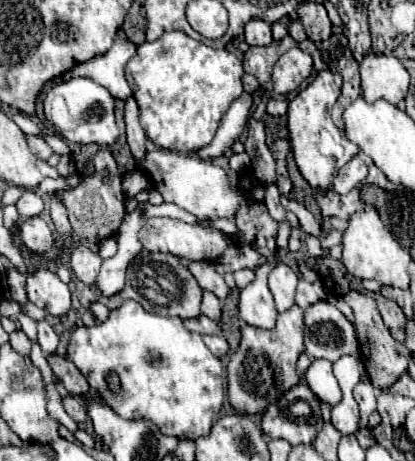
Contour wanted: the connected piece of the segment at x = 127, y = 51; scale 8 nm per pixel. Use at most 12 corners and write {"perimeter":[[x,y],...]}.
{"perimeter":[[119,29],[113,47],[75,65],[63,81],[87,77],[125,101],[125,65],[137,47]]}

